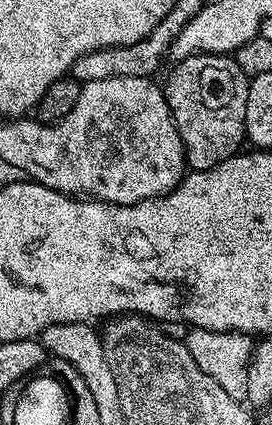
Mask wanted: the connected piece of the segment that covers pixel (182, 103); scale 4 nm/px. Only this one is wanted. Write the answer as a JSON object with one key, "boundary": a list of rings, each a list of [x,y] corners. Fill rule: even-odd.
{"boundary":[[[194,54],[172,65],[171,75],[165,81],[167,103],[175,121],[177,132],[187,153],[191,170],[208,170],[221,160],[240,153],[245,142],[245,100],[249,76],[235,63],[234,57],[225,54]]]}

